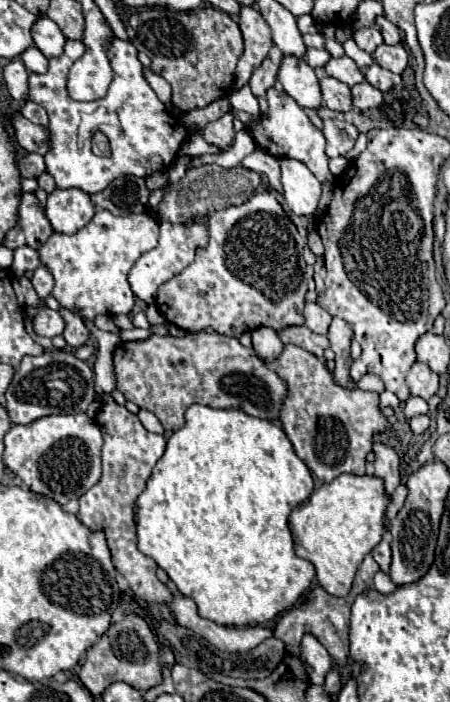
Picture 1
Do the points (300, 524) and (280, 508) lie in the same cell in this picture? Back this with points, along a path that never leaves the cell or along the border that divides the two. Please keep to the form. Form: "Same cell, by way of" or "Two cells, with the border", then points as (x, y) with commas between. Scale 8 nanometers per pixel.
Two cells, with the border (315, 583), (315, 566), (310, 561), (297, 557), (288, 520), (293, 509), (309, 499), (316, 490), (317, 485)

